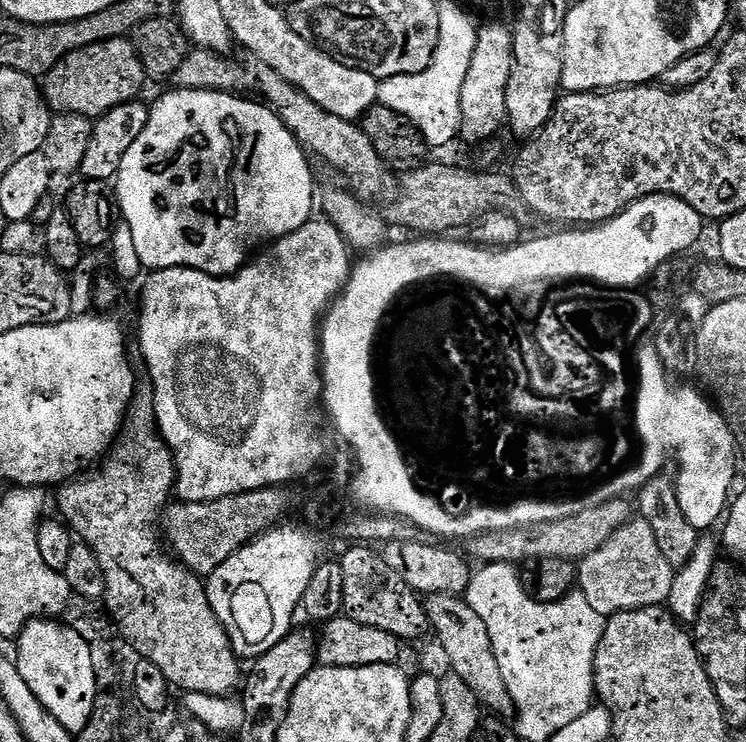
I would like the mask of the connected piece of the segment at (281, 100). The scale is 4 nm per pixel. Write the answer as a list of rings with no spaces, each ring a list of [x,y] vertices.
[[[193,47],[182,62],[182,66],[178,66],[178,70],[172,75],[171,83],[176,88],[201,88],[233,94],[244,90],[240,88],[252,88],[257,84],[264,91],[263,99],[271,105],[283,124],[292,131],[292,135],[305,153],[313,157],[316,155],[318,159],[325,160],[334,171],[341,172],[348,179],[347,187],[353,193],[364,198],[384,195],[387,197],[397,187],[397,177],[395,175],[392,177],[393,169],[380,157],[378,150],[374,150],[374,142],[370,142],[370,138],[359,123],[338,118],[322,110],[318,102],[314,102],[301,88],[295,88],[290,81],[282,78],[270,67],[257,67],[255,76],[254,73],[231,64],[228,59],[227,55],[211,52],[208,48]]]

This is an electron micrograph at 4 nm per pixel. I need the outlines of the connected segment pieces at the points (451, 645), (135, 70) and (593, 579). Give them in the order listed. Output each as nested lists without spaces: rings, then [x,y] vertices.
[[[434,594],[424,600],[428,611],[428,622],[431,631],[436,631],[440,639],[440,648],[448,659],[451,675],[462,678],[470,690],[480,699],[485,709],[493,708],[495,715],[508,718],[513,715],[512,699],[502,679],[502,670],[498,667],[498,658],[494,658],[494,646],[490,646],[490,634],[486,634],[486,622],[474,614],[467,599],[450,594]]]
[[[131,39],[107,40],[106,42],[94,42],[94,46],[82,46],[82,50],[74,50],[58,62],[42,80],[42,95],[48,101],[48,107],[53,113],[69,112],[89,118],[99,118],[114,110],[114,106],[122,106],[126,102],[137,99],[140,91],[146,85],[144,67],[136,53],[136,46]]]
[[[642,518],[626,521],[594,554],[585,556],[578,564],[578,590],[605,618],[626,610],[667,605],[675,577],[670,562],[658,550],[650,522]]]

